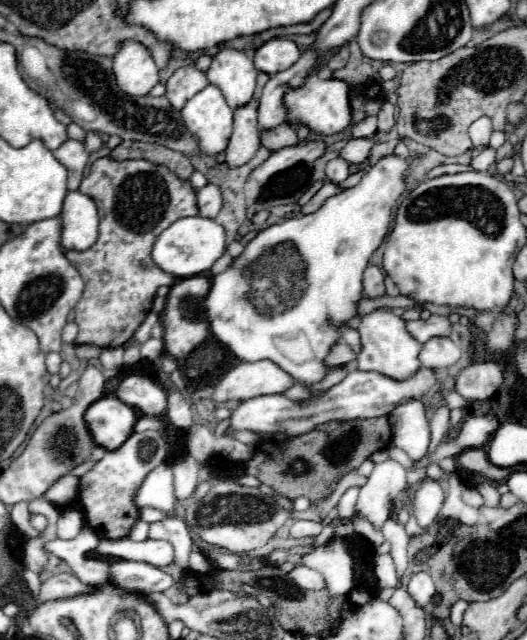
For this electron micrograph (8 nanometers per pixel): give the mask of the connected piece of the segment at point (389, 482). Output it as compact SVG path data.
M396 460L374 466L368 482L360 488L356 514L368 518L374 526L382 526L394 508L394 498L408 486L406 468Z

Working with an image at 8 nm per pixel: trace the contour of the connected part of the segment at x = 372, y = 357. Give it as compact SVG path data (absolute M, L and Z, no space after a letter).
M378 308L366 314L358 326L358 334L362 342L362 350L358 354L358 370L376 370L384 376L406 380L420 368L418 352L422 344L406 330L406 322L400 316L396 316L392 310Z

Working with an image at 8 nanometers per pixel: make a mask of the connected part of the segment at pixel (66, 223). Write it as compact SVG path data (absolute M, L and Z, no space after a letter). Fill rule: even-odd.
M80 190L68 192L60 220L62 220L62 246L64 246L64 250L88 250L96 242L96 238L98 238L98 208L90 196L84 196Z

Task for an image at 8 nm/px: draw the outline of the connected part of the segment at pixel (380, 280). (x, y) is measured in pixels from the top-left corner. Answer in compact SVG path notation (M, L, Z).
M374 264L364 270L364 294L368 298L378 298L384 294L384 272Z

